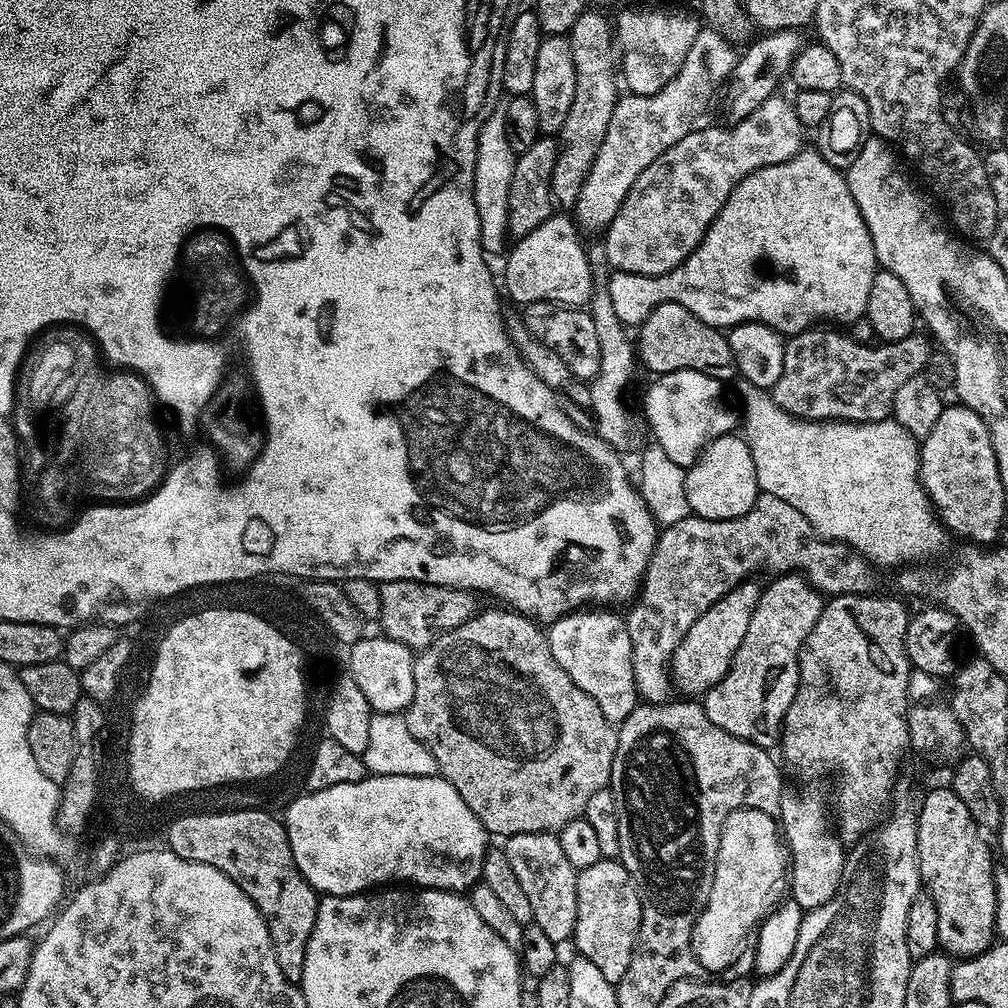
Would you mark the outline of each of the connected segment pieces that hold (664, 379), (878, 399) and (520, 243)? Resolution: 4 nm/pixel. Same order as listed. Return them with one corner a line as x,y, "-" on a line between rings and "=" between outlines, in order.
678,370
655,377
644,396
644,416
652,427
651,439
665,450
667,457
687,470
696,463
711,440
735,433
738,412
724,401
725,385
698,370
=
813,326
807,332
797,332
789,335
784,341
784,353
782,354
782,378
778,378
778,382
774,382
774,386
770,389
770,395
773,402
779,408
784,410
786,414
799,417
802,420
809,421
823,421
823,422
851,422
854,424
873,424
879,420
889,419
892,415
892,407
894,406
894,394
898,394
898,389
906,383
910,382
910,378
921,375
924,367
927,364
930,355
930,340
927,335
920,336
921,334
913,334
897,340
895,342
876,342
871,346
866,344
859,344
857,341
851,339
848,334
843,331
840,332
827,332
827,327
=
554,214
550,218
546,218
546,222
542,222
542,226
538,226
534,230
530,230
530,234
526,234
525,236
519,237
515,241
516,245
511,248
507,253
508,261
504,264
504,284
502,280
502,288
508,291
508,296
513,300
517,306
523,306
526,304
533,304
534,302
542,302
543,300
550,301
551,304
566,304
570,308
579,308
581,306
587,305
589,300
592,299
592,276
590,270
590,262
587,261
587,250
585,248
585,241
580,241
580,232
581,229
578,227
577,221
573,219
571,215
568,214

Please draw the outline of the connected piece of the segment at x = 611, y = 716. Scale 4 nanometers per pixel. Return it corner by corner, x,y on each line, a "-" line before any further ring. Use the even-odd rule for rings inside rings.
577,610
569,612
567,616
559,616
547,625
546,635
548,645
554,654
554,662
570,674
570,678
594,702
598,702
598,710
606,714
606,718
613,726
619,726
636,708
638,693
634,682
634,662
632,661
632,647
630,646
630,630
627,619
616,612
588,612
592,610

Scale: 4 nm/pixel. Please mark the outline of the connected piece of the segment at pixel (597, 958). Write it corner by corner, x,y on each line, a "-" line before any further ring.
602,858
594,862
594,866
586,866
577,871
576,897
578,914
574,937
577,948
575,951
594,962
606,982
616,985
630,967
632,948
636,944
636,935
640,929
640,895
636,893
636,883
619,859

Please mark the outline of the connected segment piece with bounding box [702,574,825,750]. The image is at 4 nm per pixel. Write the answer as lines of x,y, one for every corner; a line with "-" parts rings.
780,574
773,580
776,581
760,593
754,618
750,618
746,638
742,638
742,646
738,646
730,662
730,670
726,670
724,677
702,697
704,713
710,722
714,722
714,726
722,726
726,734
734,734
754,746
769,750
781,743
784,719
790,710
790,702
794,702
796,691
800,688
800,648
810,630
814,630
814,622
818,622
825,605
821,593
799,574

